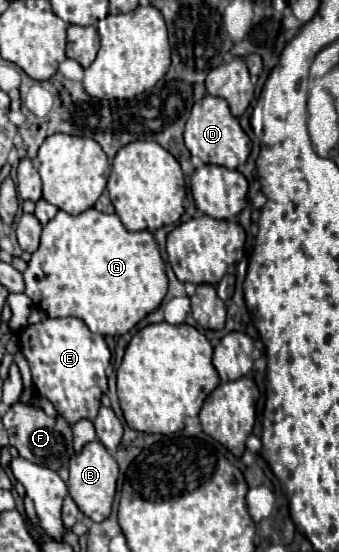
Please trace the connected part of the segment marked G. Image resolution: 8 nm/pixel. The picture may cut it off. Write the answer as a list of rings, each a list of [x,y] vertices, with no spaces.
[[[88,209],[80,215],[68,215],[58,211],[58,215],[42,229],[42,241],[38,251],[32,253],[28,269],[24,271],[26,295],[38,305],[48,317],[78,317],[92,333],[100,335],[124,335],[148,313],[156,311],[162,303],[168,279],[164,261],[150,231],[128,231],[118,215],[106,215],[96,209]]]

